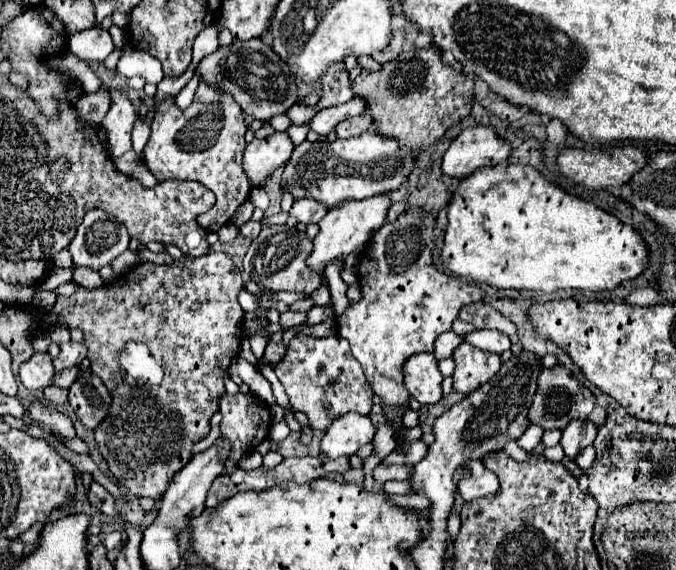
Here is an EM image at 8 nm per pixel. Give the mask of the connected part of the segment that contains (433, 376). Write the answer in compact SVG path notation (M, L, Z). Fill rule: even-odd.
M433 353L411 355L403 363L403 381L407 391L423 405L433 405L441 399L443 375L437 369Z

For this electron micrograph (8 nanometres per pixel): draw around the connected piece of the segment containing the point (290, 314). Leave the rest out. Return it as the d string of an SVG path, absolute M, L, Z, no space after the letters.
M285 311L285 313L281 313L281 319L279 319L279 323L283 325L283 327L295 327L295 325L303 325L303 323L307 323L307 313L305 311Z

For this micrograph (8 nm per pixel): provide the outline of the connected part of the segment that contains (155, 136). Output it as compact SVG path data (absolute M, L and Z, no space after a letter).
M203 81L199 83L197 91L195 91L195 99L187 109L177 109L173 99L165 99L157 113L155 119L151 123L151 137L145 145L143 151L143 161L149 167L149 171L157 177L157 181L167 181L167 179L191 179L191 181L199 181L203 183L207 189L211 189L217 197L217 203L213 205L213 209L209 209L207 213L199 215L197 223L201 227L205 227L207 231L217 231L221 225L231 223L237 207L247 199L249 191L251 191L251 183L247 181L243 169L241 169L241 159L243 159L243 151L245 151L245 135L247 127L243 123L243 111L237 107L237 103L231 99L231 95L227 93L217 93L213 87L205 85Z

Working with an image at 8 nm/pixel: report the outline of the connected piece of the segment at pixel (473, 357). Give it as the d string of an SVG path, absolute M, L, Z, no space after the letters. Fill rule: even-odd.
M463 341L453 351L453 361L453 389L463 397L471 395L477 387L487 383L501 367L501 357L497 353L481 351L467 341Z

